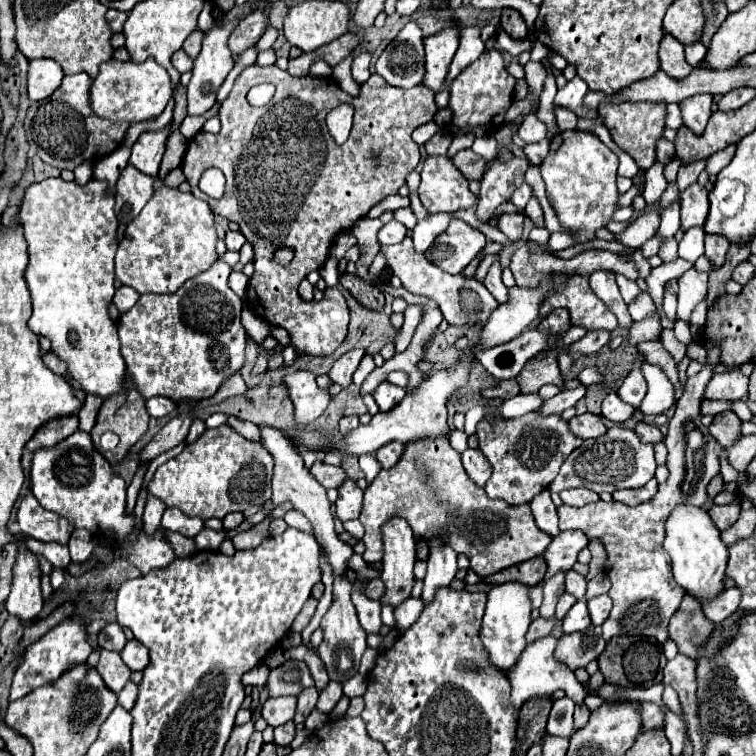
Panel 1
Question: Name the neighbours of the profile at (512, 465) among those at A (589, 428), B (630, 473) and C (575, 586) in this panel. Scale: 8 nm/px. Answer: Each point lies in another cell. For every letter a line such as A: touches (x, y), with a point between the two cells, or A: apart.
A: touches (572, 432)
B: touches (563, 461)
C: apart

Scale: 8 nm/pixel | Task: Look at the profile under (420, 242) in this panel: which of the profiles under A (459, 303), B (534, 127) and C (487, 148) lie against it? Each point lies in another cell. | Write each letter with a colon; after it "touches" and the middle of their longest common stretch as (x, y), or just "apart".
A: touches (414, 248)
B: apart
C: apart

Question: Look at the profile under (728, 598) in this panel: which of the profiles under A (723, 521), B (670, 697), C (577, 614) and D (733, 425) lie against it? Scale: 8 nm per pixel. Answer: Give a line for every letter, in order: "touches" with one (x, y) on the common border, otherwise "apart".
A: apart
B: apart
C: apart
D: apart

